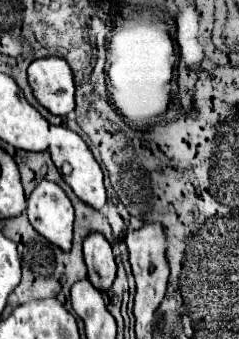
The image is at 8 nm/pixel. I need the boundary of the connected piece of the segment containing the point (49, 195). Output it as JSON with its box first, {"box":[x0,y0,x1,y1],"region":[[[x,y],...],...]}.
{"box":[27,182,73,250],"region":[[[39,182],[27,204],[31,226],[61,250],[71,250],[73,206],[55,182]]]}

